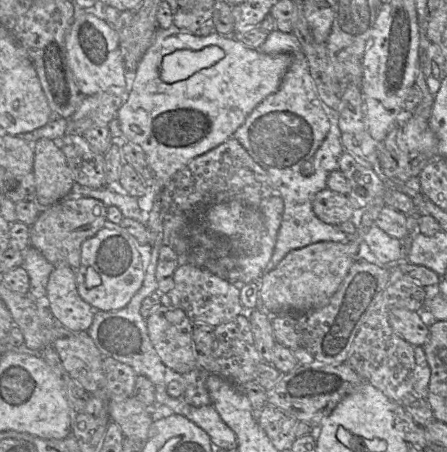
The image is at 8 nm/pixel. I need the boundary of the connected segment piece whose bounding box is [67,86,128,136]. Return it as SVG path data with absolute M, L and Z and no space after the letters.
M112 86L105 92L84 97L79 108L68 119L67 133L82 136L92 126L108 127L127 96L126 86Z

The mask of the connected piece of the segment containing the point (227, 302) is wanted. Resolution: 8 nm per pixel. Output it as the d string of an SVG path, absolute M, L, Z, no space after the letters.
M181 263L173 274L173 287L167 292L171 305L181 309L192 323L205 323L216 327L240 315L240 288L207 269Z

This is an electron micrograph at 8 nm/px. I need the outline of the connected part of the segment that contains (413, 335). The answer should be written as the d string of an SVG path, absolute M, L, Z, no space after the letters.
M393 308L389 313L389 324L393 331L413 346L423 346L429 338L429 326L421 319L418 311L404 308Z

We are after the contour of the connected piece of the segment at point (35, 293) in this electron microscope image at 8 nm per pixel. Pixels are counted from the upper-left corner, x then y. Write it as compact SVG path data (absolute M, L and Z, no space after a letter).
M28 246L24 251L23 267L30 278L29 295L37 301L45 301L46 286L55 266L36 248Z

